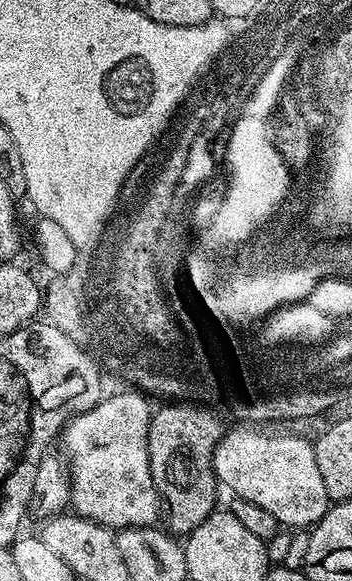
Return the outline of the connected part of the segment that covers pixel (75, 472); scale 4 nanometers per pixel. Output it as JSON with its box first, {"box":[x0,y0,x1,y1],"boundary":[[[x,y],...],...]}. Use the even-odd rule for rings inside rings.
{"box":[63,390,159,528],"boundary":[[[137,390],[106,395],[86,412],[79,412],[63,429],[67,467],[71,477],[71,508],[85,520],[93,520],[104,528],[148,528],[159,520],[157,487],[151,478],[151,462],[147,454],[147,434],[151,407]]]}

